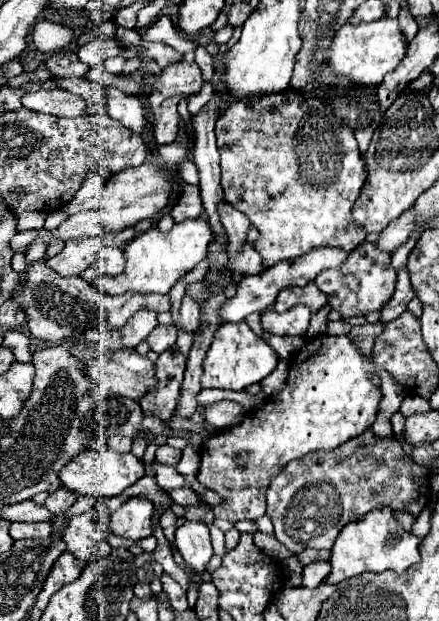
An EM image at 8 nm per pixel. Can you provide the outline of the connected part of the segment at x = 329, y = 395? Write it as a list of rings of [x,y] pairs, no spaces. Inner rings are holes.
[[[326,334],[326,336],[318,336],[318,338],[314,338],[310,344],[306,344],[306,346],[294,356],[294,360],[292,360],[292,364],[290,364],[290,374],[288,374],[288,380],[286,380],[286,386],[284,386],[282,392],[270,396],[268,402],[266,402],[262,408],[254,410],[252,414],[246,414],[240,424],[236,424],[236,426],[232,426],[232,428],[226,428],[226,430],[220,432],[218,436],[212,436],[212,438],[208,438],[208,440],[204,440],[204,442],[200,444],[200,470],[198,470],[198,480],[200,480],[200,484],[204,484],[206,488],[210,488],[210,490],[216,492],[218,496],[222,496],[222,500],[224,500],[222,504],[212,506],[214,516],[216,516],[216,518],[222,518],[222,520],[256,520],[256,518],[264,516],[264,514],[266,514],[266,490],[268,490],[268,484],[274,480],[274,476],[276,476],[278,472],[282,472],[282,470],[286,468],[288,462],[298,460],[298,458],[306,456],[308,452],[316,452],[316,450],[334,450],[334,448],[338,448],[340,444],[344,444],[346,440],[350,440],[350,438],[362,434],[364,430],[368,430],[368,428],[374,424],[374,418],[376,418],[376,412],[378,412],[378,404],[380,404],[380,398],[382,398],[380,388],[374,388],[372,382],[368,380],[368,372],[376,372],[376,368],[372,366],[372,358],[370,358],[370,356],[364,356],[350,336],[328,336],[328,334]]]

